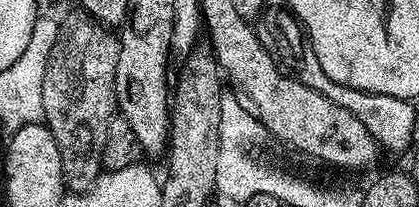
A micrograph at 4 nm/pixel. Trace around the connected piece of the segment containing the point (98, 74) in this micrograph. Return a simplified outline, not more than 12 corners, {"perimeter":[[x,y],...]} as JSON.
{"perimeter":[[89,16],[61,27],[44,124],[62,180],[89,190],[118,110],[120,38]]}

